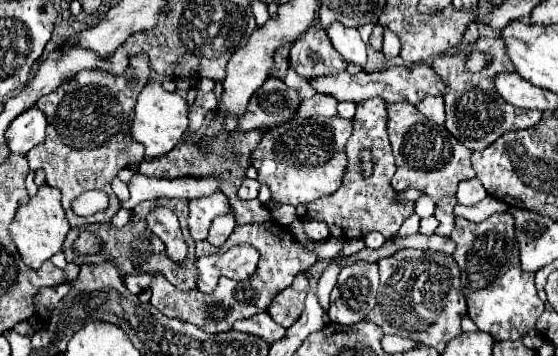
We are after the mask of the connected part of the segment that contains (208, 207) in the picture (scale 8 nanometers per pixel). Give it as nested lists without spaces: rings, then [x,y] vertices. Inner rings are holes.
[[[214,193],[208,197],[192,199],[188,227],[190,227],[194,241],[206,239],[208,229],[212,225],[212,217],[220,217],[220,213],[230,213],[230,211],[232,211],[230,201],[224,197],[224,193]]]

